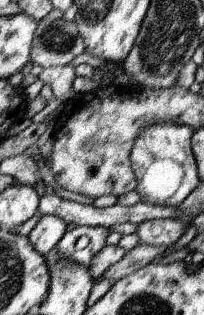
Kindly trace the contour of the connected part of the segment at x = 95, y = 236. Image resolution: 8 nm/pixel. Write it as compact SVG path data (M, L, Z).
M77 226L71 231L66 231L57 244L59 261L73 259L83 267L91 267L93 257L105 247L108 228L105 226Z

